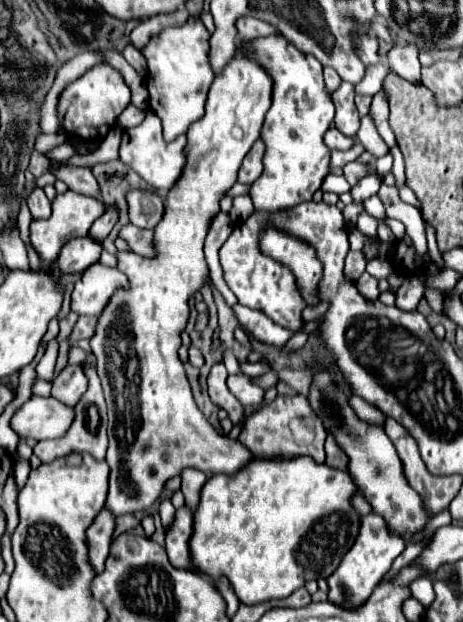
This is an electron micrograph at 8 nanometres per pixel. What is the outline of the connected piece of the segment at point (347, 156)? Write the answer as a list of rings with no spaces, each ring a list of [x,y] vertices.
[[[356,141],[352,148],[347,151],[331,151],[330,166],[343,168],[345,164],[355,161],[364,153],[364,147]]]

